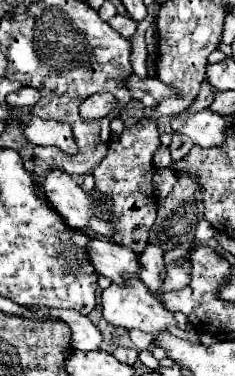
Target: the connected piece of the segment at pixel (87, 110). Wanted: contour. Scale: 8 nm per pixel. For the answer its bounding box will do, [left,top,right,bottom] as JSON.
[80,91,116,123]

